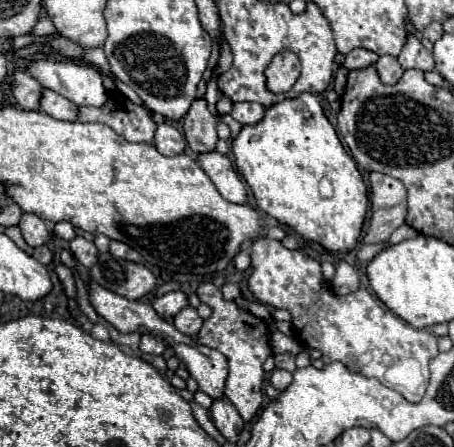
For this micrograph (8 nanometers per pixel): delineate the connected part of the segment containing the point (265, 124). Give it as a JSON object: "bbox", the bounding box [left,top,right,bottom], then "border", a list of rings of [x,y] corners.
{"bbox":[233,93,367,251],"border":[[[313,93],[279,101],[265,109],[259,123],[243,125],[233,139],[233,155],[261,211],[329,251],[355,249],[367,211],[367,187]]]}

